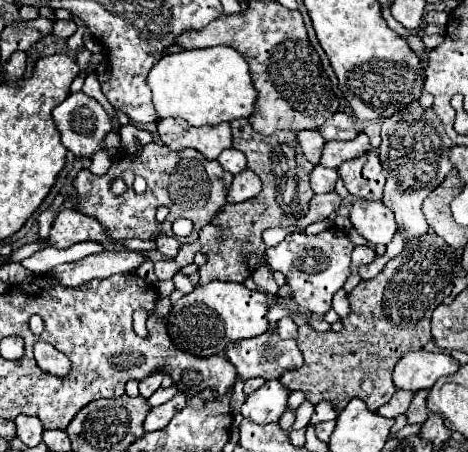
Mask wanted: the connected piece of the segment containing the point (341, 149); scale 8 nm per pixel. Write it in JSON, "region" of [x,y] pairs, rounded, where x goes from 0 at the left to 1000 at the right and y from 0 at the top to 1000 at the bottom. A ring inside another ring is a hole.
{"region":[[[771,294],[763,308],[754,312],[716,312],[716,316],[699,316],[690,330],[690,352],[686,365],[690,369],[707,369],[720,374],[729,361],[771,347],[780,338],[788,338],[797,325],[788,321],[788,303],[780,294]]]}

